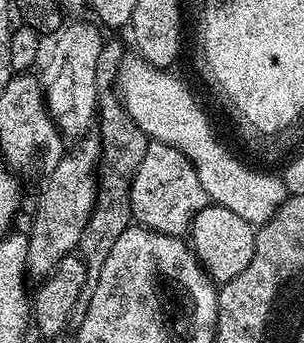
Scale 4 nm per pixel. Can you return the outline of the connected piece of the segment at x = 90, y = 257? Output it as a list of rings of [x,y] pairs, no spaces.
[[[104,41],[100,55],[97,59],[97,90],[98,102],[97,128],[99,131],[99,158],[97,161],[97,185],[95,188],[95,210],[89,216],[85,230],[77,247],[78,257],[85,264],[85,284],[77,292],[77,304],[71,310],[69,319],[72,327],[79,327],[81,320],[87,311],[89,300],[93,300],[93,291],[97,288],[97,280],[101,276],[101,268],[105,268],[105,260],[109,257],[109,251],[113,244],[117,244],[117,236],[125,232],[132,225],[131,213],[131,181],[141,164],[141,156],[145,156],[147,135],[137,128],[137,124],[129,116],[129,112],[123,106],[123,101],[117,93],[119,80],[119,65],[125,57],[123,46],[119,42]]]

